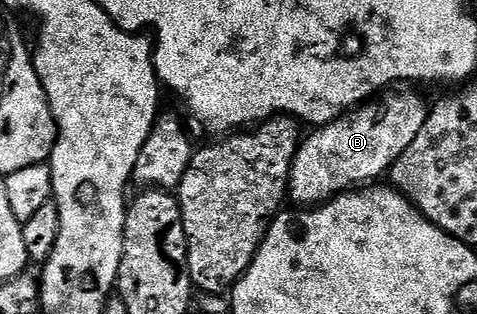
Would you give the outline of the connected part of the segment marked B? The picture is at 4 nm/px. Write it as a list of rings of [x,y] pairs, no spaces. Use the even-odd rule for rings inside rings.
[[[400,89],[397,95],[388,95],[392,93],[384,93],[379,97],[373,98],[371,101],[351,110],[346,115],[340,116],[340,118],[330,121],[325,127],[315,128],[311,132],[312,136],[305,138],[301,142],[300,148],[296,151],[296,156],[292,162],[292,168],[290,169],[290,177],[288,178],[288,199],[291,202],[296,202],[293,204],[299,205],[304,209],[311,209],[319,204],[327,203],[329,199],[336,198],[337,195],[342,195],[346,191],[351,191],[353,189],[359,189],[365,185],[375,184],[377,181],[389,174],[394,164],[398,161],[398,157],[402,157],[402,153],[406,153],[406,149],[410,149],[410,144],[414,142],[414,137],[418,137],[418,133],[422,130],[422,125],[426,125],[426,117],[430,110],[429,104],[423,103],[418,96],[415,95],[415,90],[412,89]]]

